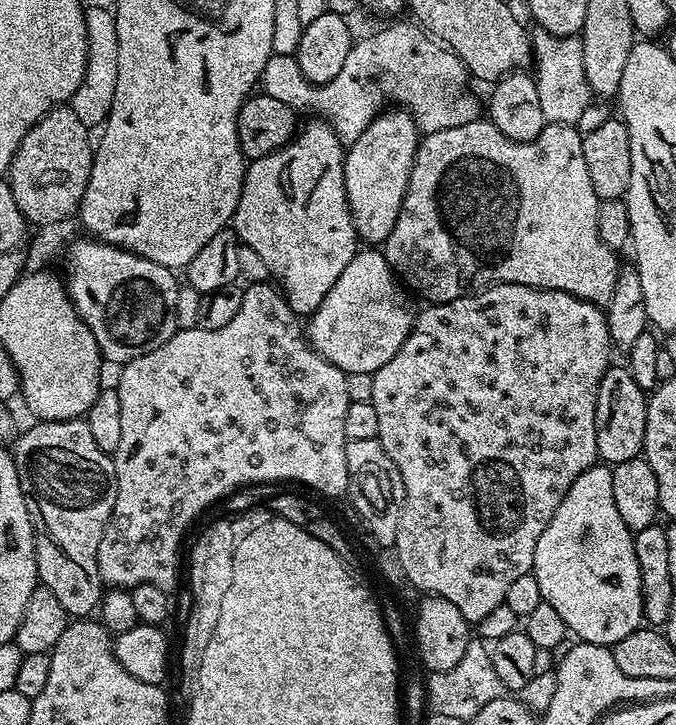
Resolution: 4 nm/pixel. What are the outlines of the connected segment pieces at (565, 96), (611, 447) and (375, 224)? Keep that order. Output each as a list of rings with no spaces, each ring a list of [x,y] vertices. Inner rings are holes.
[[[541,28],[536,32],[531,35],[534,69],[536,68],[534,79],[544,121],[547,124],[575,125],[582,116],[582,111],[592,103],[579,37],[556,36]]]
[[[609,367],[598,386],[596,413],[594,414],[598,457],[605,465],[615,466],[622,462],[630,462],[643,453],[647,409],[648,396],[645,389],[640,388],[638,382],[634,382],[632,373],[627,367]]]
[[[381,111],[370,126],[362,130],[359,138],[347,145],[344,153],[346,202],[350,206],[357,237],[368,246],[383,245],[390,230],[394,230],[394,222],[398,222],[398,214],[402,210],[406,186],[410,182],[416,146],[422,139],[407,111],[392,111],[396,112]]]

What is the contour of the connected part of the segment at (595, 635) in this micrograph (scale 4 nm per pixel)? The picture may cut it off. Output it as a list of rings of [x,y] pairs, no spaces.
[[[600,462],[574,478],[554,518],[542,530],[531,575],[538,582],[541,601],[558,610],[577,641],[611,646],[645,623],[633,535],[614,506],[612,468]]]

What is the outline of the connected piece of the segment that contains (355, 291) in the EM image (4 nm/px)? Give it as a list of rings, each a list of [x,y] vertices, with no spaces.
[[[376,248],[359,249],[338,276],[338,281],[334,282],[334,286],[327,292],[322,305],[309,317],[306,324],[309,344],[320,356],[343,370],[345,375],[354,373],[371,375],[398,352],[415,324],[416,314],[415,311],[412,312],[407,295],[409,296],[409,293],[401,283],[398,283],[398,278],[383,251]]]

